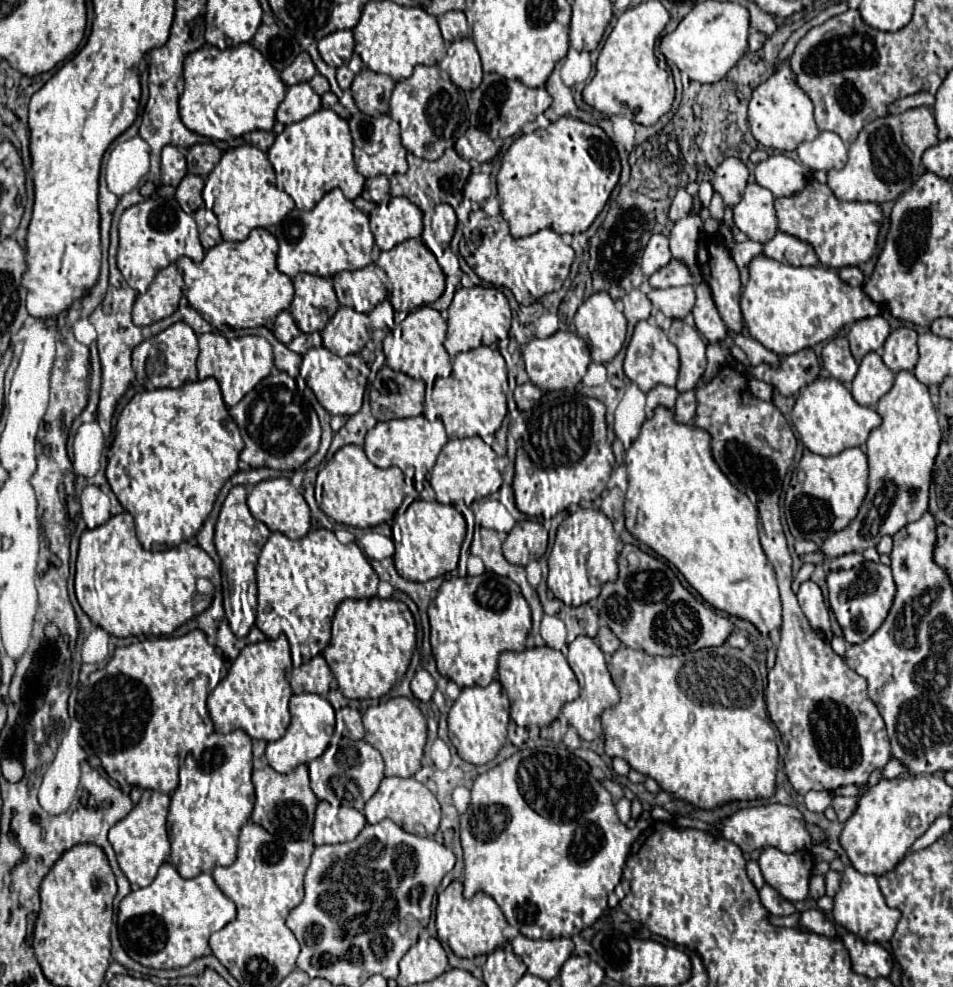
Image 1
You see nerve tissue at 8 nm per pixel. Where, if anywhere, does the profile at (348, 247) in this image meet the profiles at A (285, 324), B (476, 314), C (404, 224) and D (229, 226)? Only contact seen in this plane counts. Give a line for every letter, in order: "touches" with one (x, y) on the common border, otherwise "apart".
A: apart
B: apart
C: touches (371, 231)
D: touches (282, 218)

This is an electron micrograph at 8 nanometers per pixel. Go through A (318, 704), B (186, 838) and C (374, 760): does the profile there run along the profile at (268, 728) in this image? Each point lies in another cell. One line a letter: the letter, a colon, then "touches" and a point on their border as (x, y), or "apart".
A: touches (289, 723)
B: touches (234, 730)
C: apart

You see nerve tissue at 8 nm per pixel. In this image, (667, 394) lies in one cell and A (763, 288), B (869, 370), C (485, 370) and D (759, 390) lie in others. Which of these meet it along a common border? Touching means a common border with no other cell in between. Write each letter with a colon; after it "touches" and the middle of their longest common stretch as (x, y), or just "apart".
A: apart
B: apart
C: apart
D: apart

